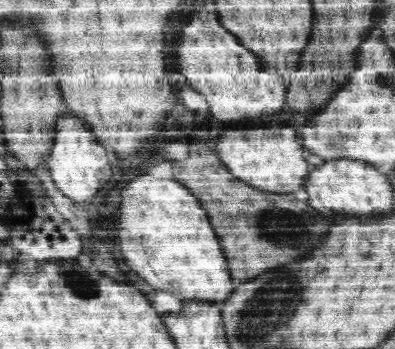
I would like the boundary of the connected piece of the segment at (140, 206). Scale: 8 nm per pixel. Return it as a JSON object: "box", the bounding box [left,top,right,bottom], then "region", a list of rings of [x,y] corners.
{"box":[121,176,233,300],"region":[[[139,176],[123,190],[121,206],[121,252],[127,264],[137,270],[153,288],[175,292],[181,300],[227,300],[233,292],[233,278],[217,234],[209,222],[207,212],[201,208],[199,200],[189,192],[185,184],[175,178],[157,180],[153,176]]]}

